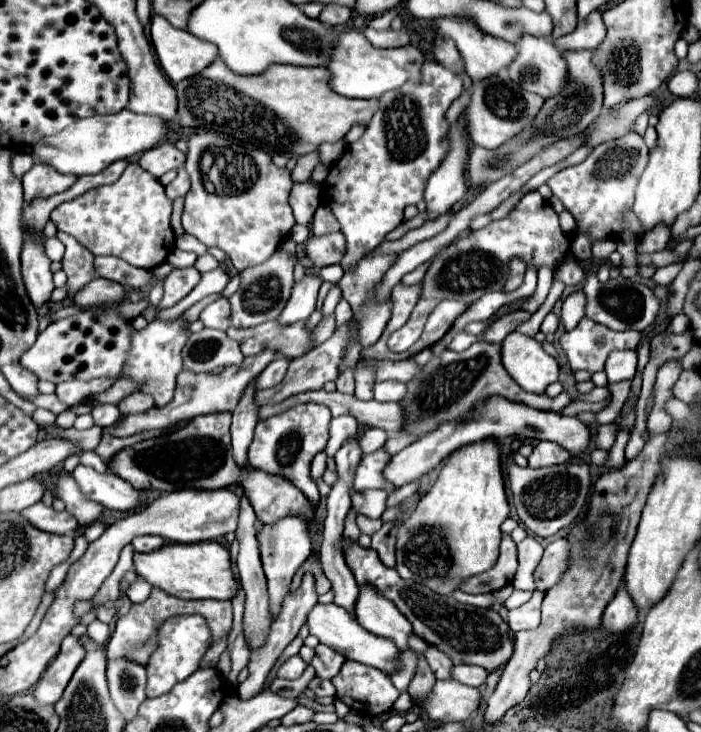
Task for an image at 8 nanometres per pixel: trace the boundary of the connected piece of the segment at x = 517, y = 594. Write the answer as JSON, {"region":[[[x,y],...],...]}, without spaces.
{"region":[[[515,590],[515,592],[511,594],[511,598],[505,602],[505,608],[519,608],[519,606],[521,606],[521,604],[525,604],[529,598],[531,598],[531,592]]]}

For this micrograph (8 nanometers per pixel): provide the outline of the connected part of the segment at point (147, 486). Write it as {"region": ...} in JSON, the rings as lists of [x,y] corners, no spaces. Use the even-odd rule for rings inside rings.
{"region":[[[213,412],[193,418],[185,428],[151,438],[145,442],[137,442],[123,452],[117,452],[109,460],[109,468],[113,474],[127,480],[133,488],[139,490],[163,490],[173,492],[179,488],[225,488],[225,486],[241,486],[247,500],[253,504],[257,518],[263,524],[273,524],[281,516],[301,514],[303,518],[311,520],[311,506],[305,496],[285,478],[261,472],[251,468],[249,464],[239,466],[231,454],[231,414],[229,412]]]}

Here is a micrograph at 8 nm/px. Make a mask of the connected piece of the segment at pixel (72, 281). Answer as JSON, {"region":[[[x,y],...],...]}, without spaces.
{"region":[[[57,232],[57,238],[65,244],[65,256],[61,264],[63,264],[63,272],[67,274],[67,284],[75,292],[95,276],[93,254],[65,232]]]}

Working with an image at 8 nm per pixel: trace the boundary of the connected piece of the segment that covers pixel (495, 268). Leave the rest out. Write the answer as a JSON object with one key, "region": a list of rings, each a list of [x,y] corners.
{"region":[[[539,192],[525,194],[519,200],[519,204],[513,208],[513,212],[509,212],[505,218],[495,220],[481,230],[475,230],[469,238],[449,246],[433,260],[431,268],[423,278],[421,300],[417,302],[407,324],[401,330],[393,332],[393,336],[389,336],[387,342],[389,348],[393,352],[405,352],[411,344],[415,344],[423,332],[427,316],[443,298],[455,298],[473,304],[483,294],[499,290],[505,282],[507,264],[513,256],[523,258],[525,264],[531,264],[535,268],[543,264],[555,268],[561,262],[561,258],[569,252],[569,246],[571,240],[561,232],[559,216],[553,212],[551,204],[543,202]]]}

